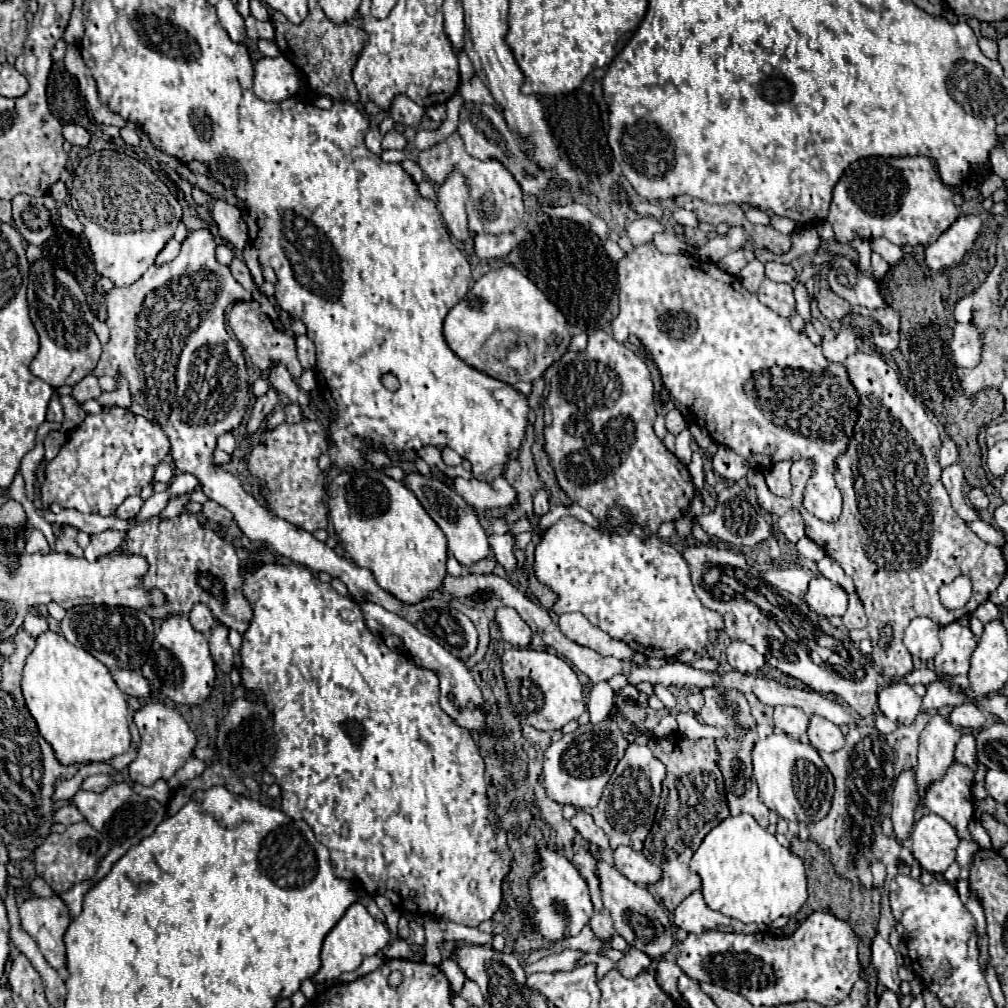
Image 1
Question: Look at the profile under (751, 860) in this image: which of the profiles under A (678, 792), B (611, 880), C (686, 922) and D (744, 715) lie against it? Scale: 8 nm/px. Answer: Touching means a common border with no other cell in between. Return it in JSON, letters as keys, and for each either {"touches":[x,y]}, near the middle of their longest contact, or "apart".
{"A":{"touches":[698,848]},"B":"apart","C":{"touches":[725,914]},"D":{"touches":[752,816]}}

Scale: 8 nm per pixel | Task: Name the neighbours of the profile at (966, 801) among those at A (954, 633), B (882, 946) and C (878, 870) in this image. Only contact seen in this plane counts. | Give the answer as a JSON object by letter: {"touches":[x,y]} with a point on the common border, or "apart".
{"A":"apart","B":"apart","C":"apart"}

